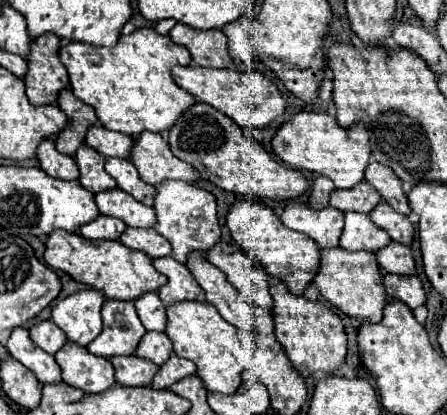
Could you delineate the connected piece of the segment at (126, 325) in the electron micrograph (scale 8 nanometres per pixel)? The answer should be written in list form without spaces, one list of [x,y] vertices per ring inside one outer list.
[[[106,300],[102,308],[104,328],[100,336],[88,344],[88,352],[102,358],[112,356],[132,356],[146,334],[134,302]]]

